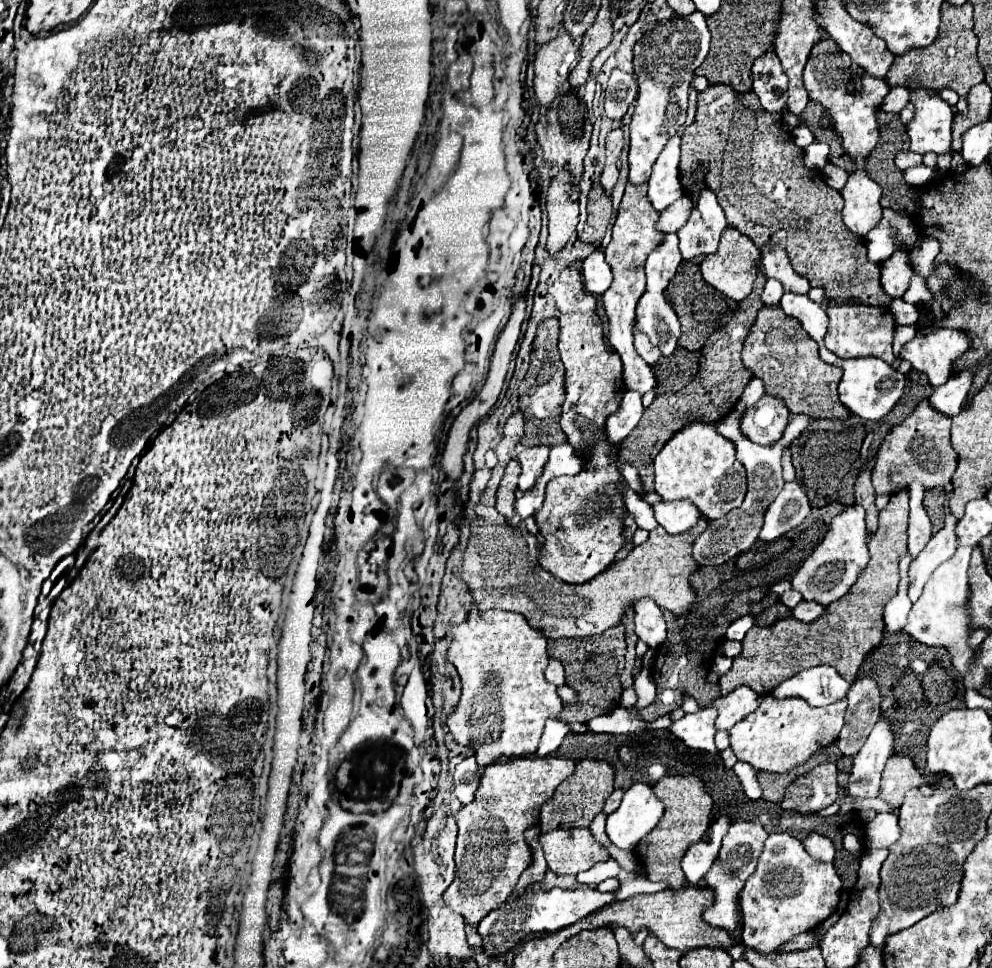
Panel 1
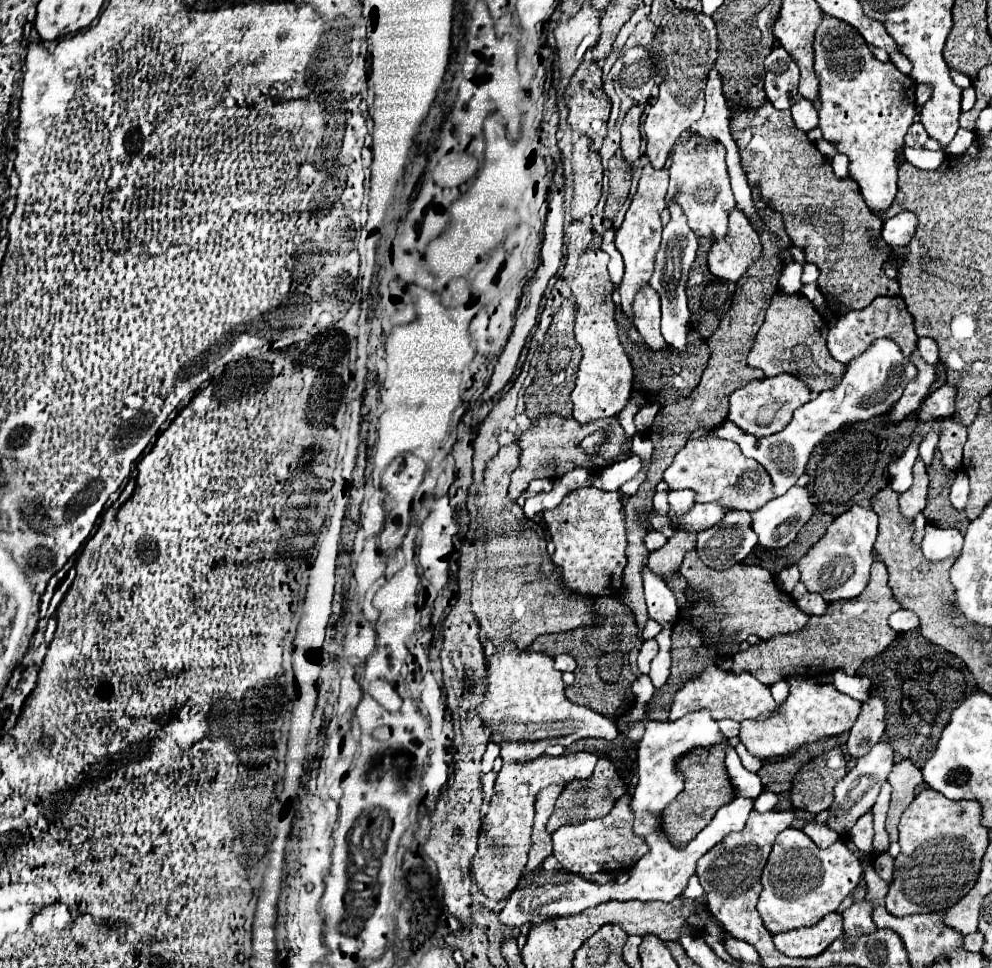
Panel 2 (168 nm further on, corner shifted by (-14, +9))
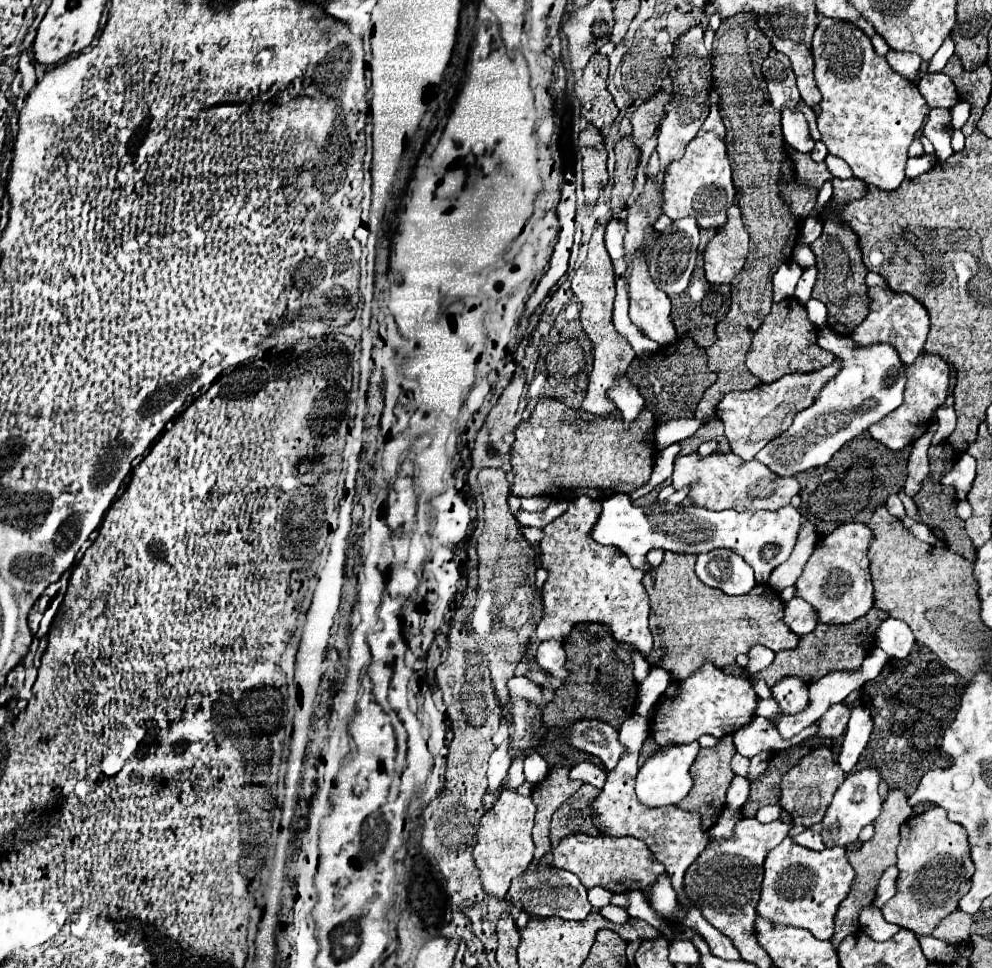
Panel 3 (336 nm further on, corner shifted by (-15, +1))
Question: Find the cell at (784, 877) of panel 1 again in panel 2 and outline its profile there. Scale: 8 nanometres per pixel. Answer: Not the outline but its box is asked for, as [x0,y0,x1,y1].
[758,827,862,935]

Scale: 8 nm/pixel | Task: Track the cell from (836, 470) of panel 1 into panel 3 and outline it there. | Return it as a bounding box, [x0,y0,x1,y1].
[795,433,909,537]

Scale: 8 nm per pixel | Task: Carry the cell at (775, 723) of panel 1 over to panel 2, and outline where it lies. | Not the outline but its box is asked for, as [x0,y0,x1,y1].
[740,677,862,761]

